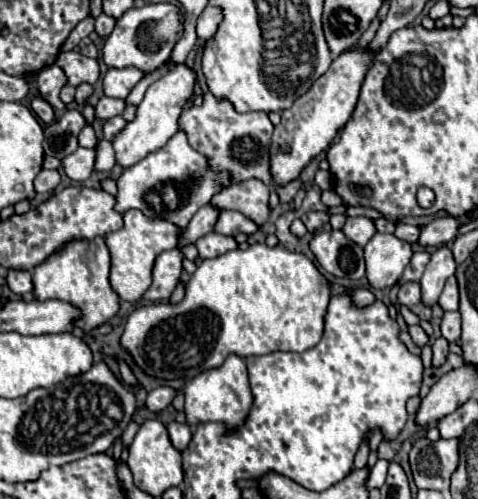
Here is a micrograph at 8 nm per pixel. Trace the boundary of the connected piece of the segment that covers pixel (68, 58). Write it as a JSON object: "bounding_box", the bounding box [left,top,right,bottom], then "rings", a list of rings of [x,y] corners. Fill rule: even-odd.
{"bounding_box":[56,51,100,87],"rings":[[[62,51],[56,59],[56,65],[64,71],[68,85],[72,85],[72,87],[78,87],[80,83],[94,85],[98,81],[98,75],[100,75],[96,59],[84,57],[78,51],[68,51],[68,53]]]}

